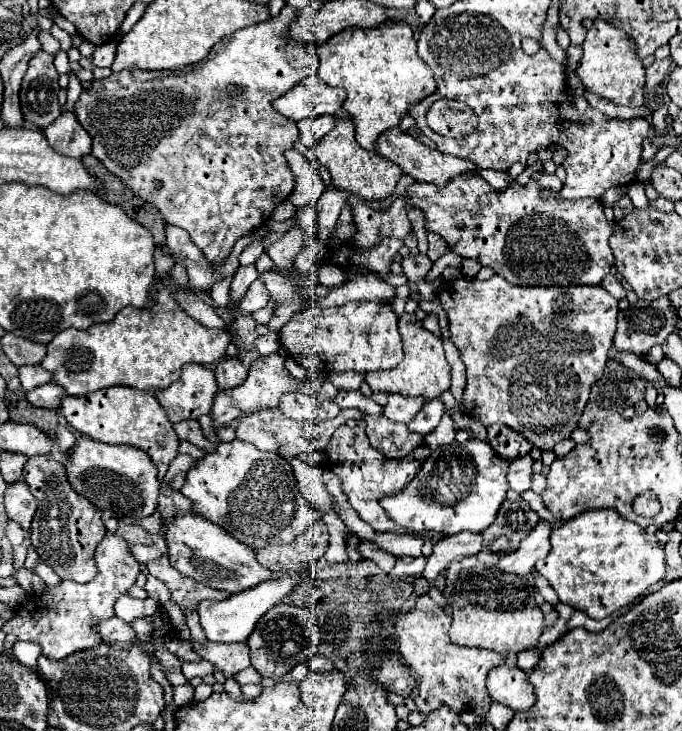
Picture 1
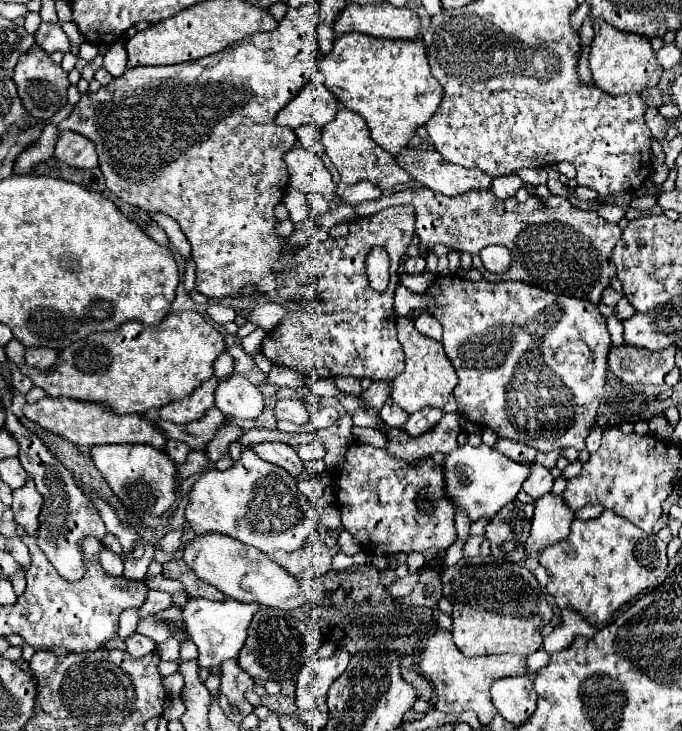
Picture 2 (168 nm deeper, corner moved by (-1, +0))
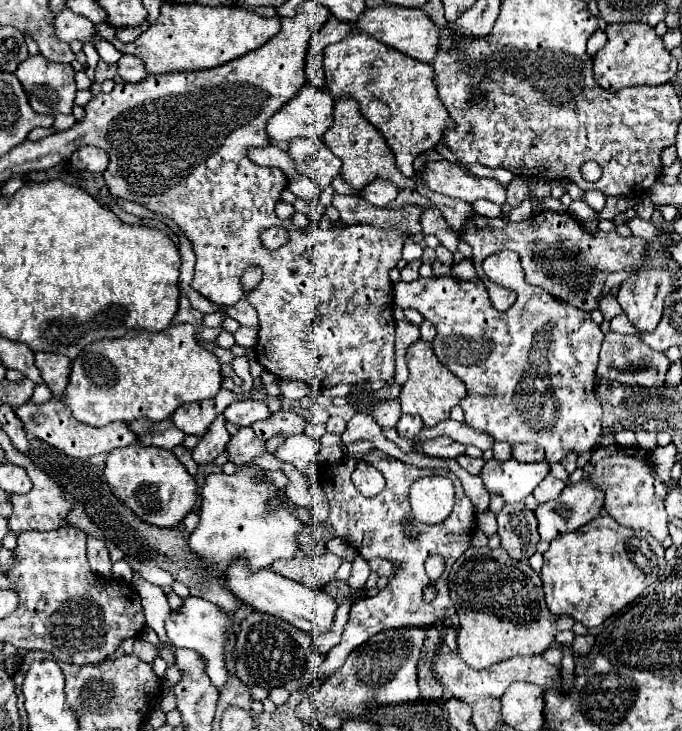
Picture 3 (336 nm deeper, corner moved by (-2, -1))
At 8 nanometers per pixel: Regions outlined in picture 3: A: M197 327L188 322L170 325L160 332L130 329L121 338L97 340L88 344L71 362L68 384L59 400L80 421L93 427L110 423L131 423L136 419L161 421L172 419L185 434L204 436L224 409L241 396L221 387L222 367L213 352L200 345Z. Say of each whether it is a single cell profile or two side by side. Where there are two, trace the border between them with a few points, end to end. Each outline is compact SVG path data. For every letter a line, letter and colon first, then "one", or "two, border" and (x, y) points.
A: two, border (221, 387), (209, 398), (182, 403), (171, 414), (171, 418)

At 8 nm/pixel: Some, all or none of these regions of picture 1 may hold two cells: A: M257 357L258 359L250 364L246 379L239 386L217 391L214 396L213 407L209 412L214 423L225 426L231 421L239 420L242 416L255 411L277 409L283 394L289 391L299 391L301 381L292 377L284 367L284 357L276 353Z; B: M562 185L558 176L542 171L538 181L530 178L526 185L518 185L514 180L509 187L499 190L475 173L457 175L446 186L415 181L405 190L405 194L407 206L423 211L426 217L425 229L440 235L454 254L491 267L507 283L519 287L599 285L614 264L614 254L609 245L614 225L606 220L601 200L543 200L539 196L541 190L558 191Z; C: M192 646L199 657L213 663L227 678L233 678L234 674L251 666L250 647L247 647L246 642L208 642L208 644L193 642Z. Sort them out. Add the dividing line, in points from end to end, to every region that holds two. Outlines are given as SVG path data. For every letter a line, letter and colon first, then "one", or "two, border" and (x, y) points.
A: one
B: one
C: one

